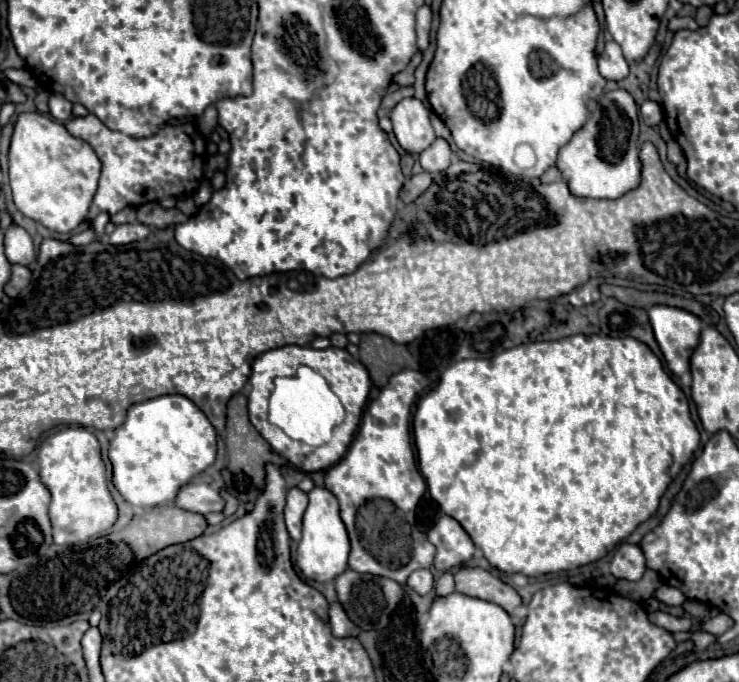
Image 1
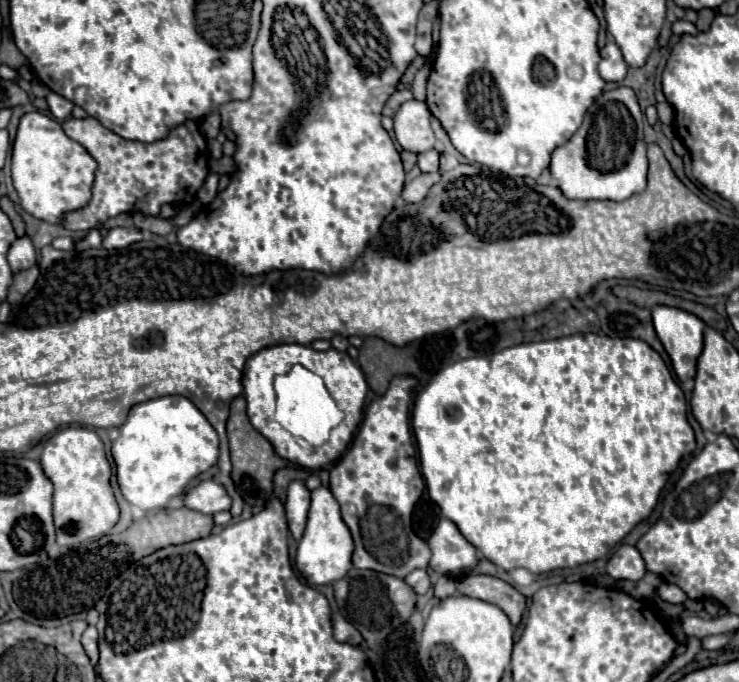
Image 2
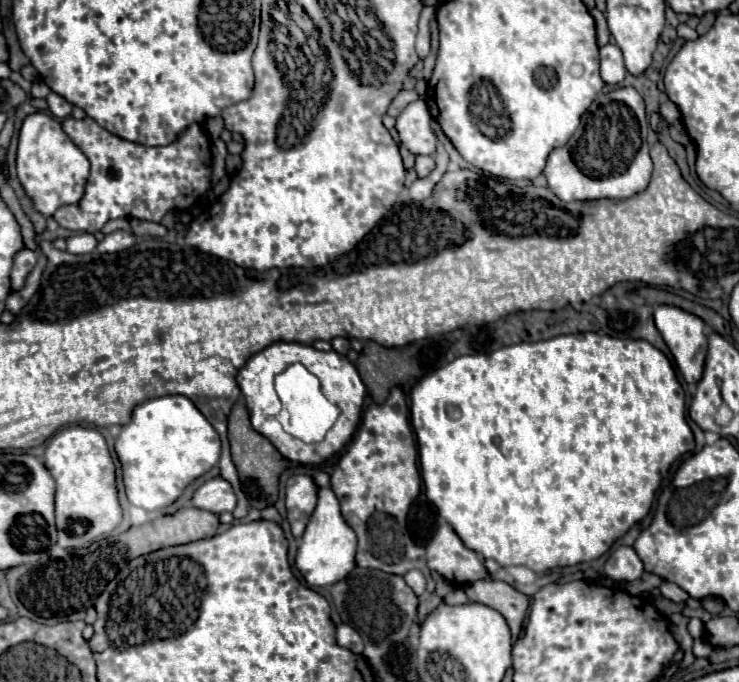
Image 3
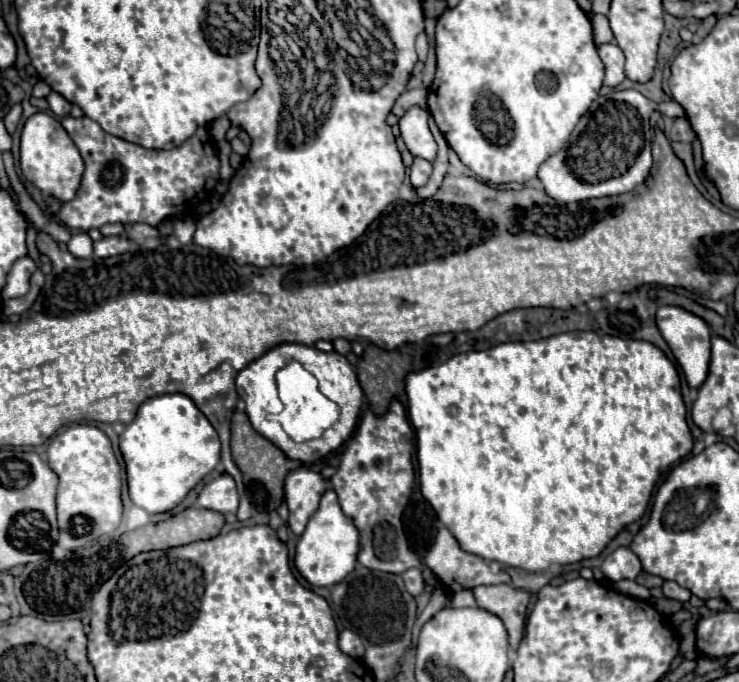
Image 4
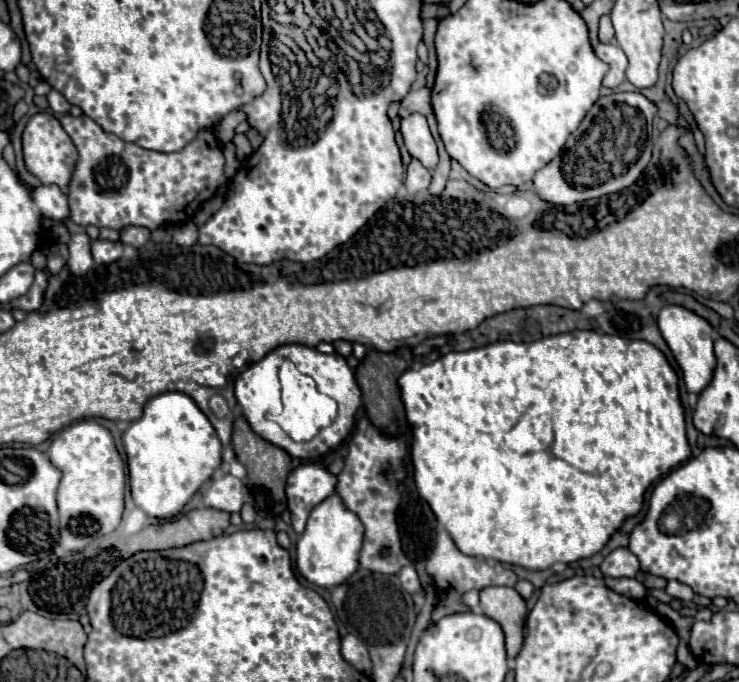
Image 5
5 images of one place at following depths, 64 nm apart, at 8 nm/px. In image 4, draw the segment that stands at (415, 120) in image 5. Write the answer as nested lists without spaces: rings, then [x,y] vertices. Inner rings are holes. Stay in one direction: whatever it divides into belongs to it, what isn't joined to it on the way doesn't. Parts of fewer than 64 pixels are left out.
[[[414,106],[400,118],[400,136],[412,156],[428,162],[436,160],[436,142],[428,128],[428,112],[424,108]]]

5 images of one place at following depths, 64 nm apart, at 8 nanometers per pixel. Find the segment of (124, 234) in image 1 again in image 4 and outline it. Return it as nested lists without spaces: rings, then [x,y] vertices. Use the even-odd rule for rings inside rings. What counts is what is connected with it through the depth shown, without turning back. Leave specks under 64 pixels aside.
[[[108,236],[108,238],[94,242],[94,256],[98,256],[98,258],[118,256],[118,254],[124,254],[128,250],[128,246],[130,246],[130,240],[120,238],[120,236]]]

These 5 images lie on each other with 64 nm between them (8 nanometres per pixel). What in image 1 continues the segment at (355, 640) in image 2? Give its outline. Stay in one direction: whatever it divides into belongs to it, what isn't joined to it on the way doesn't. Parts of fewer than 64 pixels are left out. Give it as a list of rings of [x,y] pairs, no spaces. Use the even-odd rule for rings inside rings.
[[[340,602],[330,606],[330,626],[332,626],[332,634],[336,638],[358,638],[360,628],[356,628],[356,624],[352,624],[344,612],[344,608],[340,606]]]

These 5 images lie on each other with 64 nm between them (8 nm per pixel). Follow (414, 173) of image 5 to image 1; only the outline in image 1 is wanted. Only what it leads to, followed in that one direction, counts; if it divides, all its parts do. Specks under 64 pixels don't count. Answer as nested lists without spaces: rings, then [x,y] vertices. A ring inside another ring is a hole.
[[[438,138],[430,148],[426,148],[418,156],[420,166],[426,172],[444,172],[448,168],[448,164],[450,164],[450,158],[452,158],[452,150],[446,144],[446,140],[442,140],[442,138]]]

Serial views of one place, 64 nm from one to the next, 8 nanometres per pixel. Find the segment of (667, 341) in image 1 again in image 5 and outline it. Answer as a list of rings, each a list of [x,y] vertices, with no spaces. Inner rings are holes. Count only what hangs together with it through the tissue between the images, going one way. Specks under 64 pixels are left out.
[[[668,304],[660,310],[658,314],[658,328],[662,332],[662,338],[666,340],[668,348],[672,350],[680,370],[682,378],[686,384],[686,390],[692,394],[700,394],[712,380],[712,372],[716,368],[716,356],[714,356],[714,340],[712,340],[712,326],[700,318],[698,314],[682,308]]]

